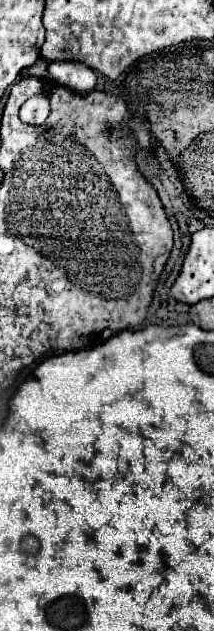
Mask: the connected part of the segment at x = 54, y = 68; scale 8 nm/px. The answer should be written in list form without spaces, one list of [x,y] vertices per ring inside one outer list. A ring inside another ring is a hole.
[[[51,62],[49,72],[57,84],[63,84],[79,94],[91,92],[97,82],[95,72],[79,62]]]

